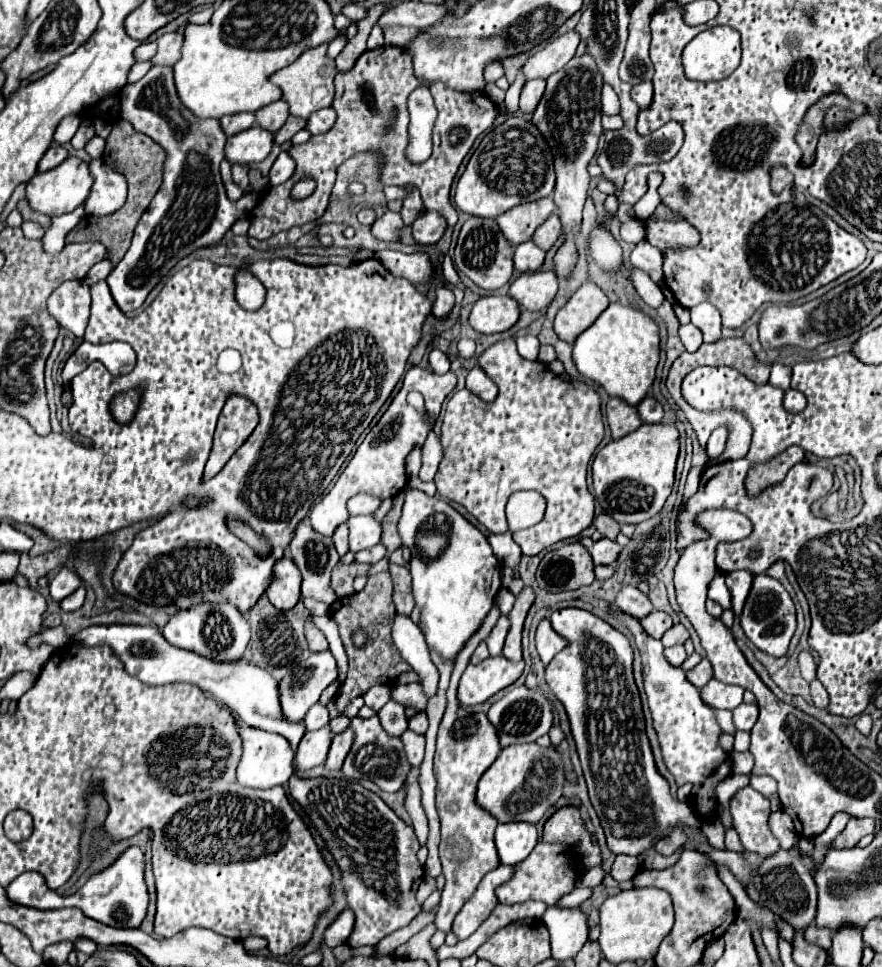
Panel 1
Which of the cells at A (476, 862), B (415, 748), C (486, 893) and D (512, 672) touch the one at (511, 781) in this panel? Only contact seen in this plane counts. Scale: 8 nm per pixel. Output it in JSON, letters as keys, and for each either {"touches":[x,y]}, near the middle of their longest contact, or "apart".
{"A":{"touches":[477,789]},"B":"apart","C":"apart","D":"apart"}

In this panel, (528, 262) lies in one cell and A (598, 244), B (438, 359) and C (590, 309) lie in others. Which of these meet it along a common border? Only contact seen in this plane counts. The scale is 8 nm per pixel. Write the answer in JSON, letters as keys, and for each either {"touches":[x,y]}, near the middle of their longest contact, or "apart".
{"A":"apart","B":"apart","C":"apart"}

